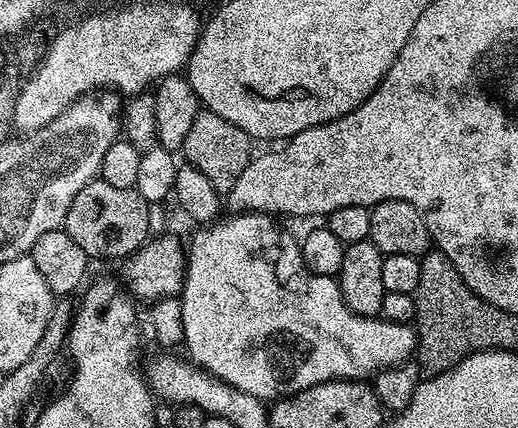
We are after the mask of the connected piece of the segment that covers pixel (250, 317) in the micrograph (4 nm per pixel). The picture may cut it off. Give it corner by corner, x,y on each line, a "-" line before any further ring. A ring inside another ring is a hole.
240,212
228,215
228,217
228,220
220,219
218,222
212,222
195,230
199,232
192,234
191,244
189,242
189,247
186,249
186,271
178,302
181,306
181,322
184,323
182,347
187,348
185,356
191,363
198,368
204,368
210,376
225,381
229,386
233,386
245,394
253,394
264,402
274,402
285,396
295,396
301,390
309,390
309,386
317,386
321,382
330,380
366,381
368,378
374,377
376,372
386,371
402,364
414,355
418,337
412,325
393,323
374,316
359,316
354,313
346,305
346,300
339,289
338,279
333,276
313,274
313,270
309,270
303,261
303,249
300,241
294,240
285,229
278,228
270,215
263,215
262,212

